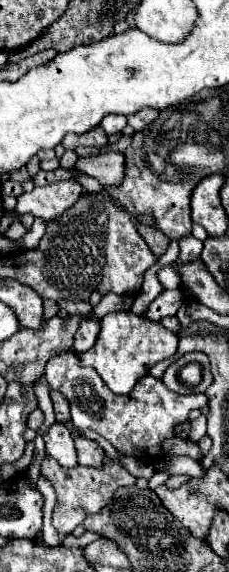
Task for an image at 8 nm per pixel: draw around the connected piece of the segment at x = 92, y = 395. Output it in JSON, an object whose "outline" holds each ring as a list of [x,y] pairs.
{"outline":[[[72,351],[50,359],[44,377],[52,391],[60,391],[68,399],[72,423],[78,429],[96,431],[98,435],[108,439],[114,449],[120,449],[120,453],[136,459],[144,459],[148,457],[148,453],[162,453],[162,443],[174,437],[174,429],[180,423],[188,421],[188,413],[192,409],[208,405],[208,397],[204,393],[178,395],[166,389],[166,385],[152,375],[142,377],[132,393],[114,395],[100,381],[98,373],[92,367],[78,365],[78,359]]]}

